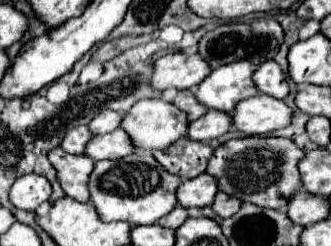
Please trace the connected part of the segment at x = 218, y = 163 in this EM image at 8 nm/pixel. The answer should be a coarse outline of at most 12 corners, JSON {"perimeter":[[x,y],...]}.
{"perimeter":[[290,138],[218,146],[208,174],[220,190],[284,210],[304,190]]}

